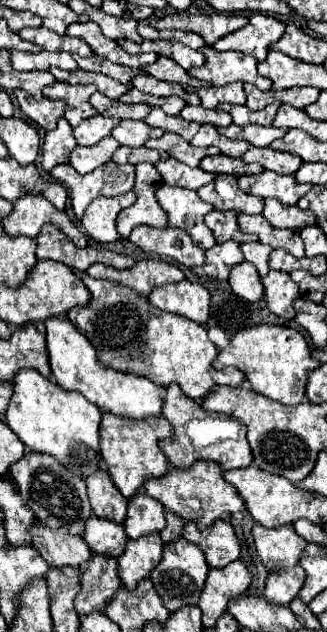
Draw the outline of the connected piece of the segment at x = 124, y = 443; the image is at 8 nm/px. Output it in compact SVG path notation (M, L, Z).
M102 412L100 452L108 464L108 472L116 488L122 492L124 498L132 498L148 478L158 478L166 474L168 460L164 452L160 450L158 442L162 438L168 438L170 434L172 434L172 426L164 416L162 418L144 418L144 422L132 422L128 418L120 418L116 414Z

